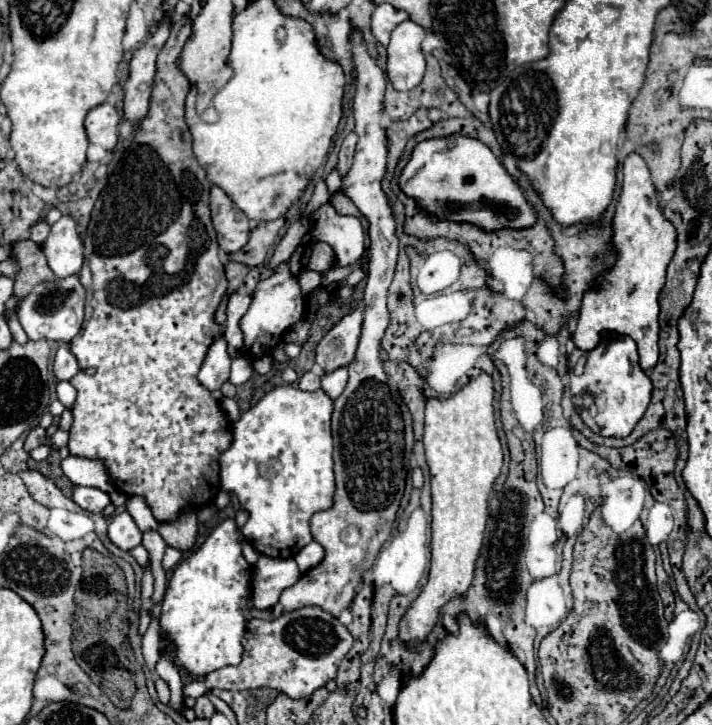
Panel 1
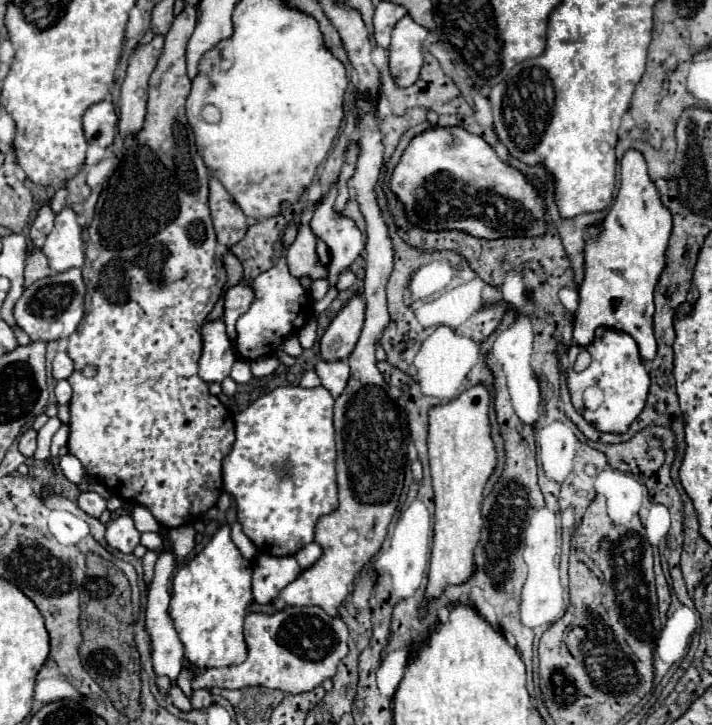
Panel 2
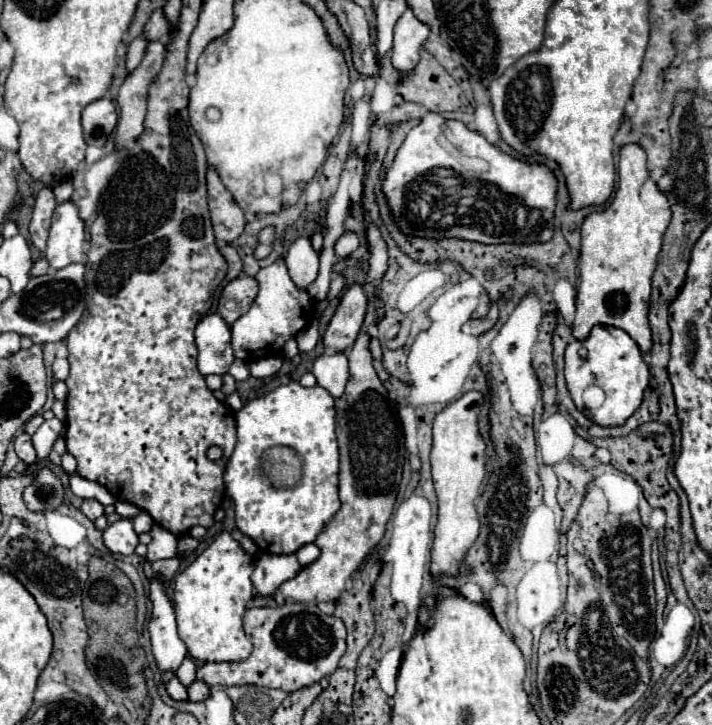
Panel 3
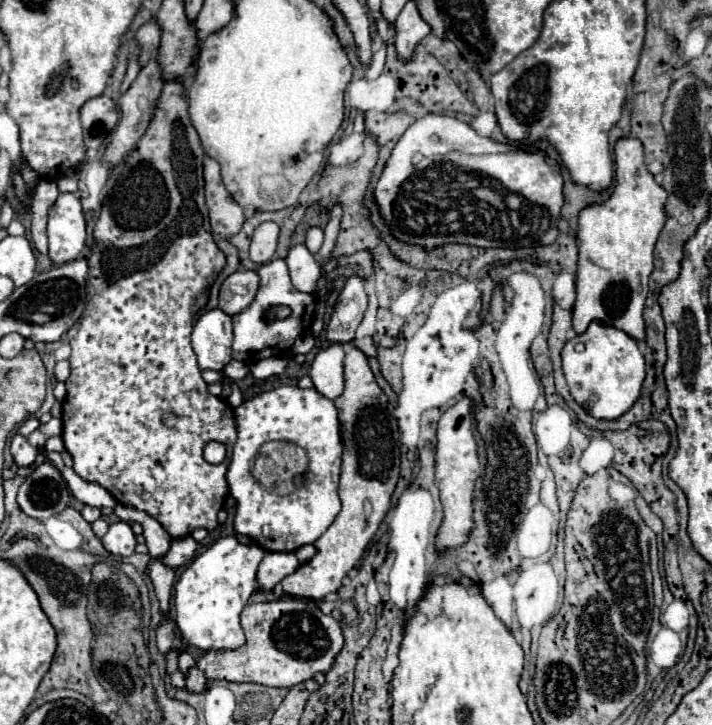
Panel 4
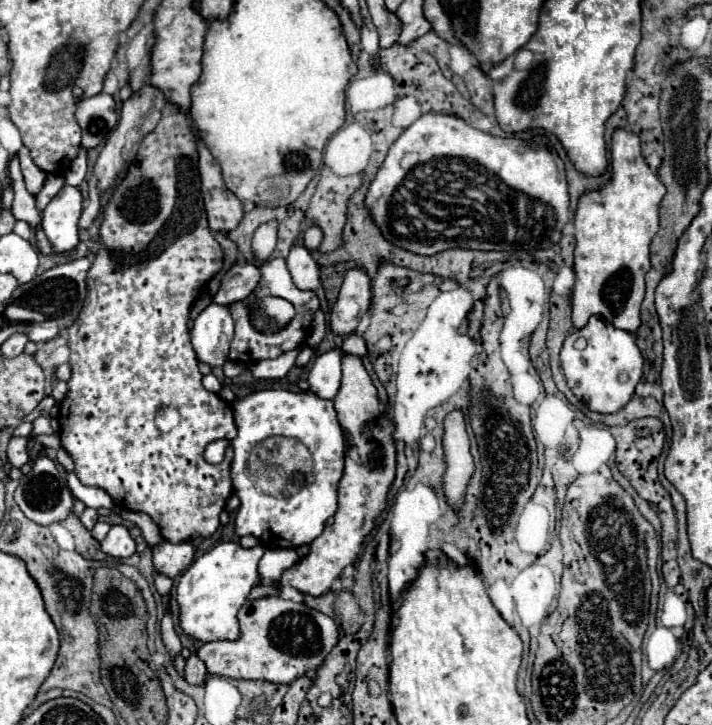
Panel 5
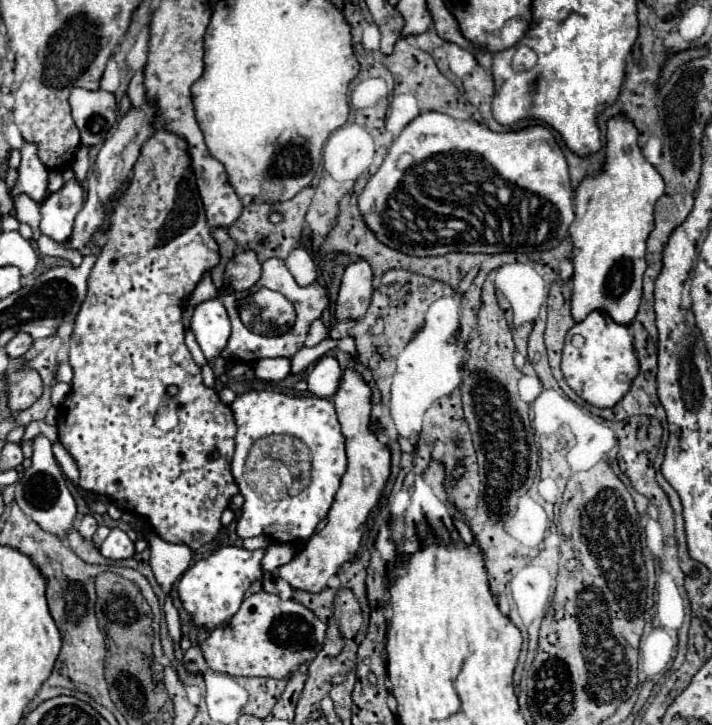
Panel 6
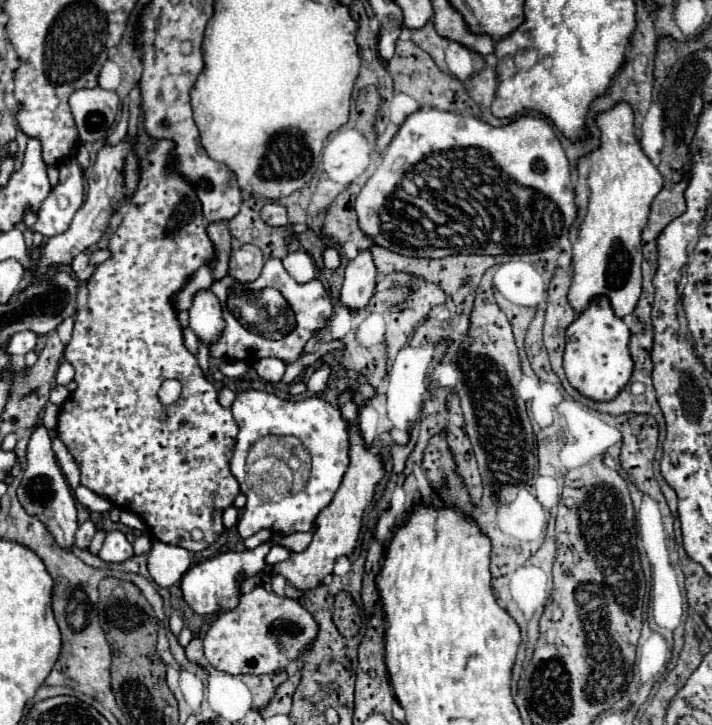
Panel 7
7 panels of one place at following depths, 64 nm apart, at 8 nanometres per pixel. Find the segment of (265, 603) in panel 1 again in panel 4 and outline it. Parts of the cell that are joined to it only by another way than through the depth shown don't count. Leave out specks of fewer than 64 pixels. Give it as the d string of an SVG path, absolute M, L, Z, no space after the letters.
M266 552L262 564L258 566L258 586L262 590L272 590L284 576L292 574L300 566L294 552Z

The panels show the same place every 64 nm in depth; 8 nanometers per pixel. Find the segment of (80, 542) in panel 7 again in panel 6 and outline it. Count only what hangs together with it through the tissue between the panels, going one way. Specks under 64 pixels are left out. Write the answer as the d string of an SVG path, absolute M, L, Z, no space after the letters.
M84 516L82 518L82 522L78 524L78 532L80 532L80 536L82 538L86 538L86 540L92 540L92 536L94 536L94 532L96 532L96 528L98 528L98 524L96 524L96 520L94 520L94 516Z

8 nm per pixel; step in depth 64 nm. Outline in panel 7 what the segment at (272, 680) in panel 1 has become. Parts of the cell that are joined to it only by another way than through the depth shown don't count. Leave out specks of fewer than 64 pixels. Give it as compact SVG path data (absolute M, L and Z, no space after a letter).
M258 586L250 594L240 594L238 606L234 610L216 616L216 620L210 624L204 636L204 654L216 670L228 674L268 674L284 670L290 660L300 658L308 644L312 644L312 640L316 638L316 632L318 624L314 622L310 612L306 612L296 600L276 596L274 592L268 592L262 586Z

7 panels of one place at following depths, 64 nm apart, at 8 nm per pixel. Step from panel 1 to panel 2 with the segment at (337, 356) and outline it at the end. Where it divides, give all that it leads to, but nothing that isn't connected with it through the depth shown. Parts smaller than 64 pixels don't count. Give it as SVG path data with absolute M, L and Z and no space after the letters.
M354 294L344 304L320 340L320 356L324 360L346 360L350 356L364 324L364 310L366 302L360 294Z

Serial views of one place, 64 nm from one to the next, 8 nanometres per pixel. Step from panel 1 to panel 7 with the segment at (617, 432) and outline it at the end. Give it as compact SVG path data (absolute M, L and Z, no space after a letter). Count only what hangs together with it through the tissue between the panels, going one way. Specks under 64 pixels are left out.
M608 296L594 298L590 306L568 326L566 336L564 370L570 384L592 400L612 400L630 380L634 364L628 350L630 330L624 320L614 314Z

